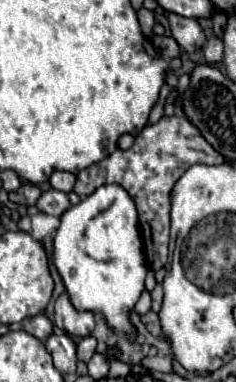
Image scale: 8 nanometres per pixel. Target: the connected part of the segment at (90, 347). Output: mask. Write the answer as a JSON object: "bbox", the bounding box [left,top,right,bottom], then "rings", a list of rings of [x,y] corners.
{"bbox":[78,336,96,362],"rings":[[[86,336],[86,338],[82,338],[82,340],[78,342],[78,360],[88,362],[94,352],[96,352],[96,338]]]}

